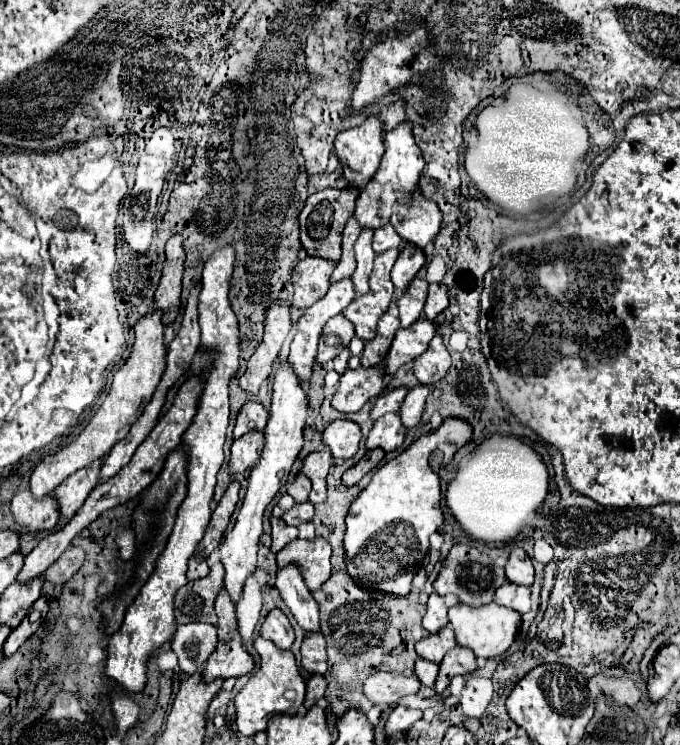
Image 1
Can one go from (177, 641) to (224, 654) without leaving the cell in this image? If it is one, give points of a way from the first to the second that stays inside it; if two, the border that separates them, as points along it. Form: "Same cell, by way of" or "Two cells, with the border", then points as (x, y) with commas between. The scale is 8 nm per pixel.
Two cells, with the border (201, 669), (207, 662), (207, 659), (210, 657), (210, 654), (212, 654), (212, 652), (216, 649), (216, 627)

